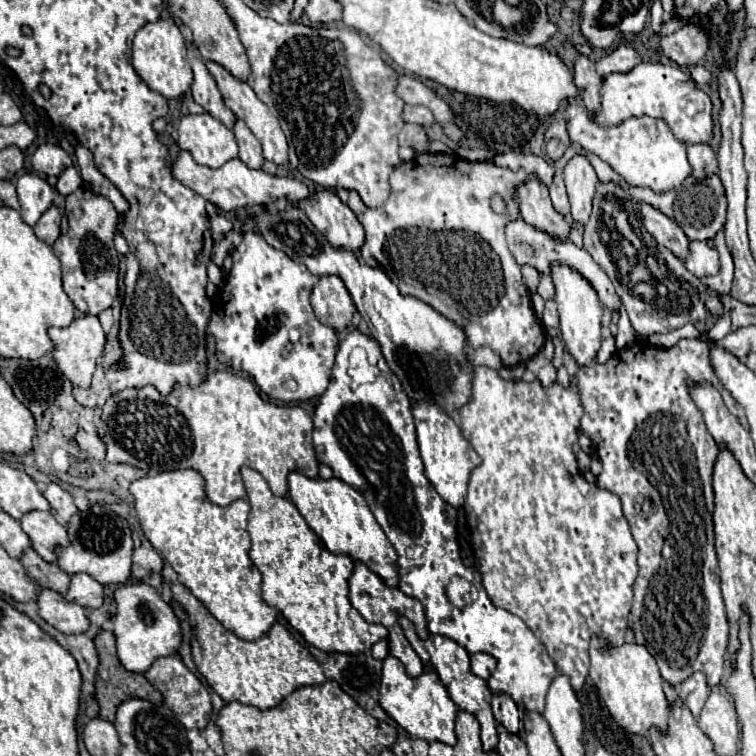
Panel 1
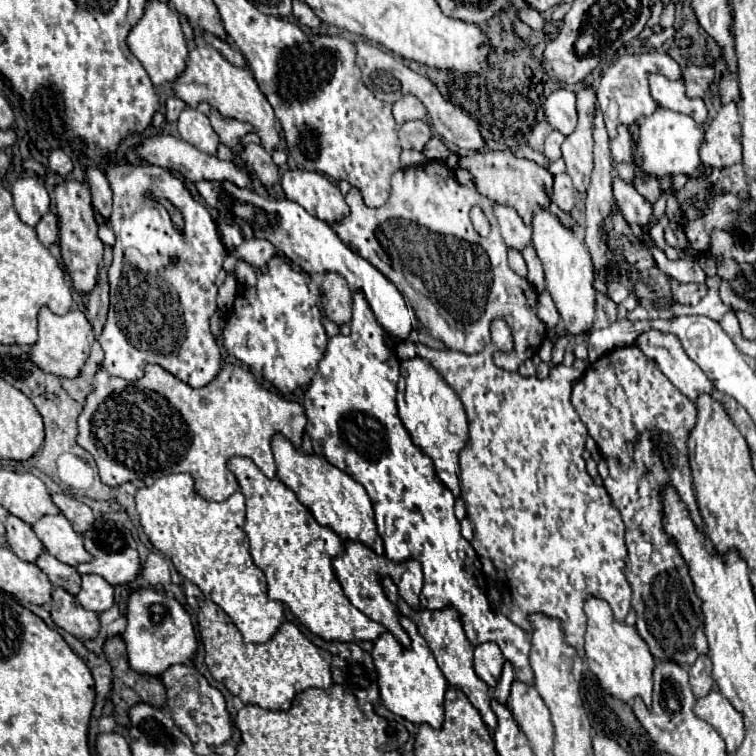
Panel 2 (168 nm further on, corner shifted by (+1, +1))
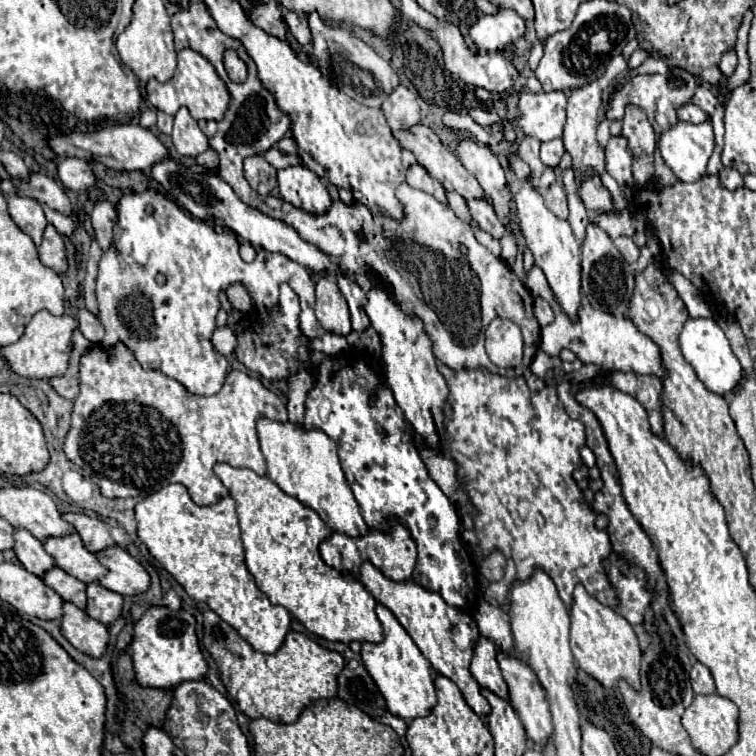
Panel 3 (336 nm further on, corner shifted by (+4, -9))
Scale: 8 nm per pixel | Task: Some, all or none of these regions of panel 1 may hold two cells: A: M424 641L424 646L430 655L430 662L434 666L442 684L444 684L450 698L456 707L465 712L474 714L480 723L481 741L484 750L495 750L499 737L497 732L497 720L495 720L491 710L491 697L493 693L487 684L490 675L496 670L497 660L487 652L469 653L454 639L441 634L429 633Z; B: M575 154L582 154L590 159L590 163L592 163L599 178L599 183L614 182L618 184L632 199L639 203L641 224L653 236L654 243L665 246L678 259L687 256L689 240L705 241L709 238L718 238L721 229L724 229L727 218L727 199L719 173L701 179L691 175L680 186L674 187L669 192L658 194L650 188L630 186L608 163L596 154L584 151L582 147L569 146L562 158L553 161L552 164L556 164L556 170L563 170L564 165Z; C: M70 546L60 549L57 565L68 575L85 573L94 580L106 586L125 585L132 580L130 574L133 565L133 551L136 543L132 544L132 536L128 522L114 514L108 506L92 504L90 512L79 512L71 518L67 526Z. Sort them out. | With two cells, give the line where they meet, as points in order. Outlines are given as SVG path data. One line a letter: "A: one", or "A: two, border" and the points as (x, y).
A: two, border (471, 653), (469, 656), (471, 670), (486, 680)
B: two, border (639, 203), (641, 201), (650, 203), (671, 217), (689, 239)
C: one

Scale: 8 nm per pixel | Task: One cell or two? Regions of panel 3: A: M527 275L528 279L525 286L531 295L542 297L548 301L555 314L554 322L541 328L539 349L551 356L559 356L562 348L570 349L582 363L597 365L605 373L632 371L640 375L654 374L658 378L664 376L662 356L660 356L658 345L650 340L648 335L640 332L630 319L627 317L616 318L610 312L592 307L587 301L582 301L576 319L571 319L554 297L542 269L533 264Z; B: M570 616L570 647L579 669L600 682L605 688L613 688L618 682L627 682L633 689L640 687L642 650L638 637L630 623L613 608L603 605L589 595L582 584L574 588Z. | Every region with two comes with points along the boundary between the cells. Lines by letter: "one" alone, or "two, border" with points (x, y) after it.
A: one
B: one

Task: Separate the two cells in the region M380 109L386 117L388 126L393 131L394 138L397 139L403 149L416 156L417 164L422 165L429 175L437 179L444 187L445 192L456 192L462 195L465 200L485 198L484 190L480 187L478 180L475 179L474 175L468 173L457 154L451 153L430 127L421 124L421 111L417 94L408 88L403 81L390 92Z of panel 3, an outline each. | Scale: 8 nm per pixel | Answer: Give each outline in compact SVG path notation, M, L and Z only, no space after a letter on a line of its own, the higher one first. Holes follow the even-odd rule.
M403 81L390 92L380 109L386 117L391 131L408 129L413 125L421 124L421 111L417 94L408 88Z
M416 124L413 127L408 127L408 129L393 131L393 134L403 149L416 156L417 164L422 165L429 175L442 184L445 192L456 192L462 195L465 200L485 198L484 190L480 187L478 180L475 179L474 175L468 173L457 154L451 153L430 127L424 124Z

